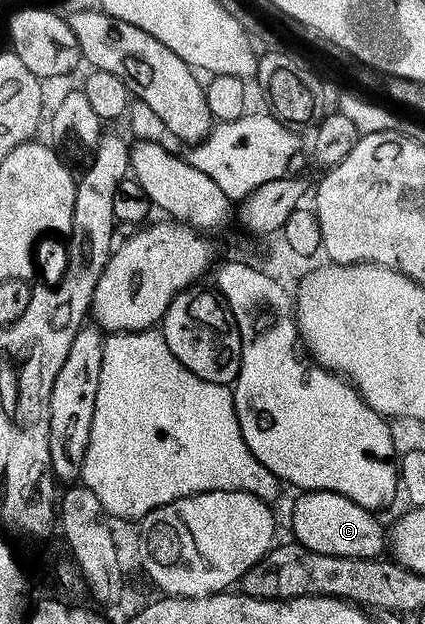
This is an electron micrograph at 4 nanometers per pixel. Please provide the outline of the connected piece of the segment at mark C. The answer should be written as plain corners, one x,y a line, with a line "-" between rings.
306,490
296,495
297,503
293,506
292,537
301,546
306,546
311,552
319,552
327,556
343,556
344,558
376,558
380,559
387,550
387,530
377,519
378,515
372,510
363,508
347,496
330,490

